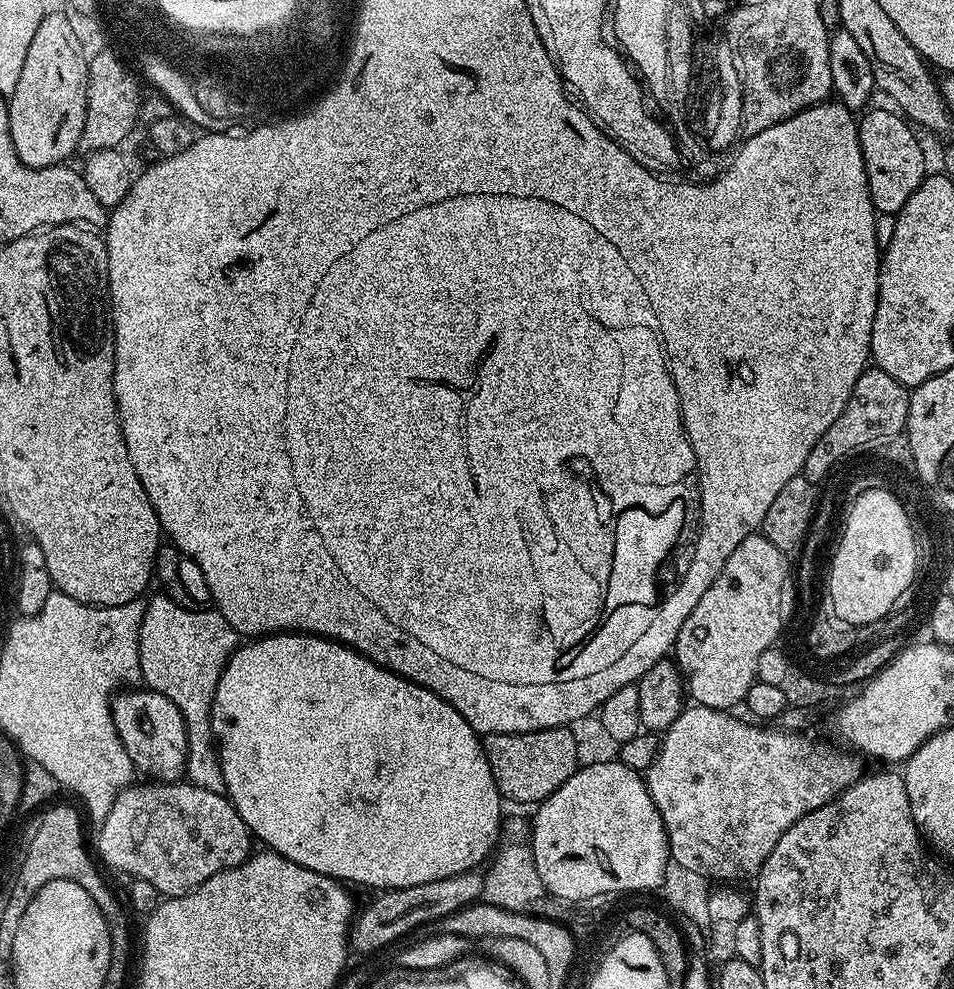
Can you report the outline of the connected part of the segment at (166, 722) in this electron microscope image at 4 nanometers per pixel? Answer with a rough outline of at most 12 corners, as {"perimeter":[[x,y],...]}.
{"perimeter":[[160,692],[112,701],[133,769],[176,782],[188,763],[186,726]]}

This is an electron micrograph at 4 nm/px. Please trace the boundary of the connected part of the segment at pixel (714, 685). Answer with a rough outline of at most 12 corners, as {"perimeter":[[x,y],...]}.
{"perimeter":[[762,534],[726,558],[682,622],[696,704],[735,709],[798,603]]}

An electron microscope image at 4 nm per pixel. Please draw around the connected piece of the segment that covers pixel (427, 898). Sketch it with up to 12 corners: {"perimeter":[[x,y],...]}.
{"perimeter":[[481,873],[381,891],[350,940],[372,952],[460,911]]}

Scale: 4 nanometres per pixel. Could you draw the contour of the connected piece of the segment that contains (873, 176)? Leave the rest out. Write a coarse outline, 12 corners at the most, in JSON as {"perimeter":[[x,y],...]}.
{"perimeter":[[869,107],[858,138],[873,209],[900,212],[925,177],[917,129]]}

